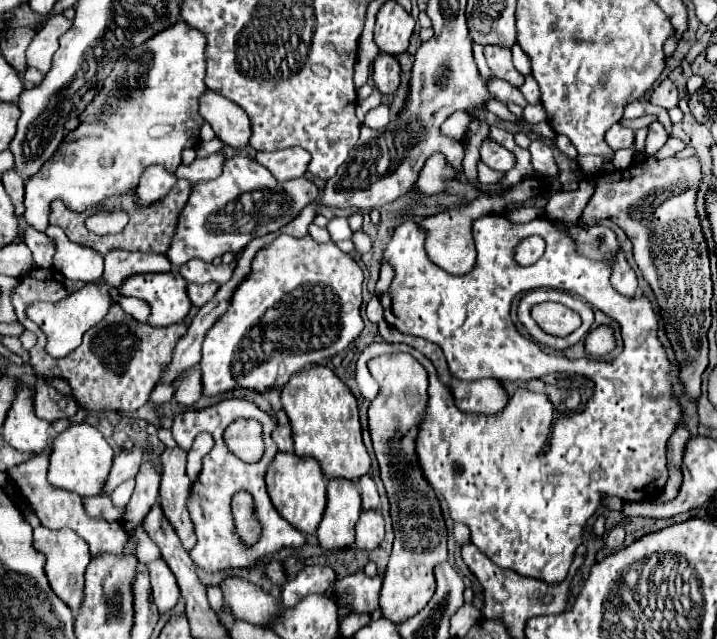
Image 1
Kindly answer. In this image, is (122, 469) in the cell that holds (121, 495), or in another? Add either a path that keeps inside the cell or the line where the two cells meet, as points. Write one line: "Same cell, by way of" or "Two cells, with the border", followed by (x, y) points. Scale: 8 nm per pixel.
Two cells, with the border (110, 497), (112, 495), (112, 492), (115, 491), (115, 489), (121, 483), (124, 483), (129, 479), (136, 478)

